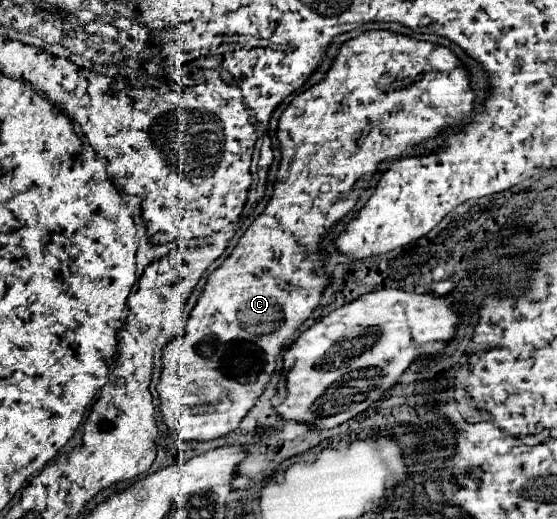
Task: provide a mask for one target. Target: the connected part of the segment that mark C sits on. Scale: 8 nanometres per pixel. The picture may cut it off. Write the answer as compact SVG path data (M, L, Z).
M387 30L363 32L343 44L325 80L293 98L279 120L277 138L283 158L273 198L243 234L233 254L209 276L189 316L185 336L173 338L163 350L163 372L157 384L159 410L173 440L181 444L205 442L237 430L269 382L269 376L261 378L259 374L273 374L284 342L311 316L329 282L323 270L325 256L319 252L321 238L353 210L379 162L407 154L409 148L437 136L447 124L469 116L473 98L467 68L449 48Z

